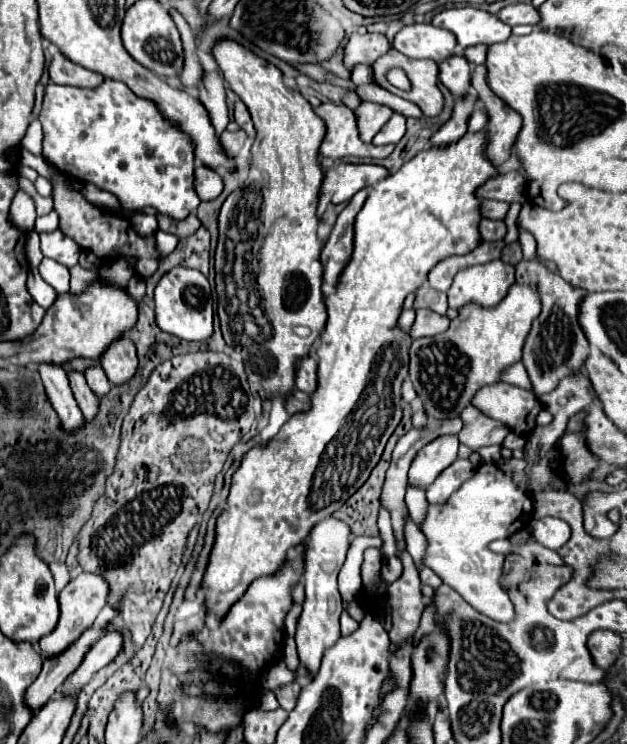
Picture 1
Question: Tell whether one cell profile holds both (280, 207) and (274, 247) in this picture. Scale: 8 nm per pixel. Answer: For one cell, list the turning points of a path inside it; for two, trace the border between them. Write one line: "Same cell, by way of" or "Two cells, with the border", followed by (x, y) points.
Same cell, by way of (268, 229)

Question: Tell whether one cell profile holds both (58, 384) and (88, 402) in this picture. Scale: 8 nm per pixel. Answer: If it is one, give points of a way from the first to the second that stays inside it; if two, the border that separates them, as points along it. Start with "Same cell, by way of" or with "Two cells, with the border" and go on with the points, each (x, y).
Two cells, with the border (68, 373), (69, 383), (71, 389), (73, 390), (73, 395), (77, 400), (77, 405), (81, 408), (82, 414), (84, 415), (84, 422)

